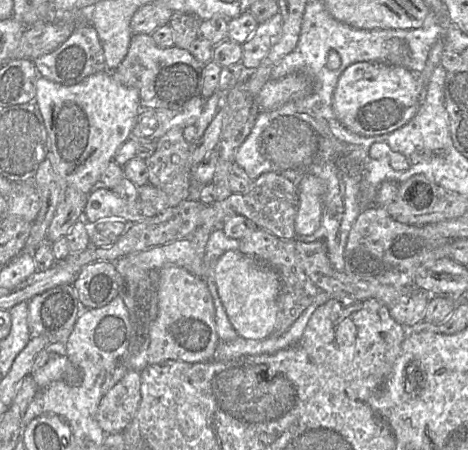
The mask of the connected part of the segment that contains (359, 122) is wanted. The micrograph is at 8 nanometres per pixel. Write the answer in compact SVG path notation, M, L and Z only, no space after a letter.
M357 62L340 75L333 92L332 106L339 122L362 136L380 136L404 126L419 107L418 75L403 66L382 62Z

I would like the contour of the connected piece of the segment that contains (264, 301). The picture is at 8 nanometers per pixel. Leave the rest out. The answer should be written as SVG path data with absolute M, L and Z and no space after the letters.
M230 250L216 261L213 278L229 321L240 337L263 339L275 331L282 291L279 275L274 268L239 250Z

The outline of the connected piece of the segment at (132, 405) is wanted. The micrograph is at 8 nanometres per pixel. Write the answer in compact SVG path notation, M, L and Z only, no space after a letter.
M129 369L101 399L96 420L106 434L122 433L135 416L141 400L140 373Z

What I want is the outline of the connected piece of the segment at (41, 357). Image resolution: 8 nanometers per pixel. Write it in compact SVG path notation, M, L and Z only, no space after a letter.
M51 342L38 355L32 376L38 388L55 381L78 386L83 380L81 369L67 356L64 343Z

